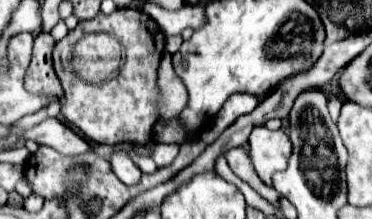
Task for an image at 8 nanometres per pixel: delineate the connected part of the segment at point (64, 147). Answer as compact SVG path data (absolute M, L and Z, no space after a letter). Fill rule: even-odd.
M48 118L40 122L32 130L24 132L24 138L50 146L64 156L78 156L78 154L86 154L92 150L90 144L80 134L76 134L70 126L66 126L58 118Z

